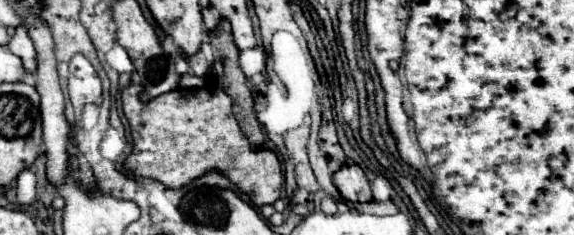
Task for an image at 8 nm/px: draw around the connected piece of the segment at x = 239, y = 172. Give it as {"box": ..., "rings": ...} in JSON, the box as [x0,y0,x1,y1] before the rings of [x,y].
{"box":[122,85,284,207],"rings":[[[130,85],[122,91],[122,109],[130,123],[130,133],[134,141],[132,153],[124,161],[126,171],[130,171],[134,177],[156,179],[170,189],[182,189],[194,179],[206,175],[206,171],[216,169],[222,175],[226,175],[242,193],[246,193],[256,207],[272,205],[280,197],[284,175],[282,175],[278,157],[268,149],[254,151],[248,145],[246,135],[240,131],[234,115],[230,113],[230,97],[222,89],[196,89],[196,91],[176,89],[152,99],[150,103],[142,103],[138,99],[140,91],[142,91],[140,85]]]}

